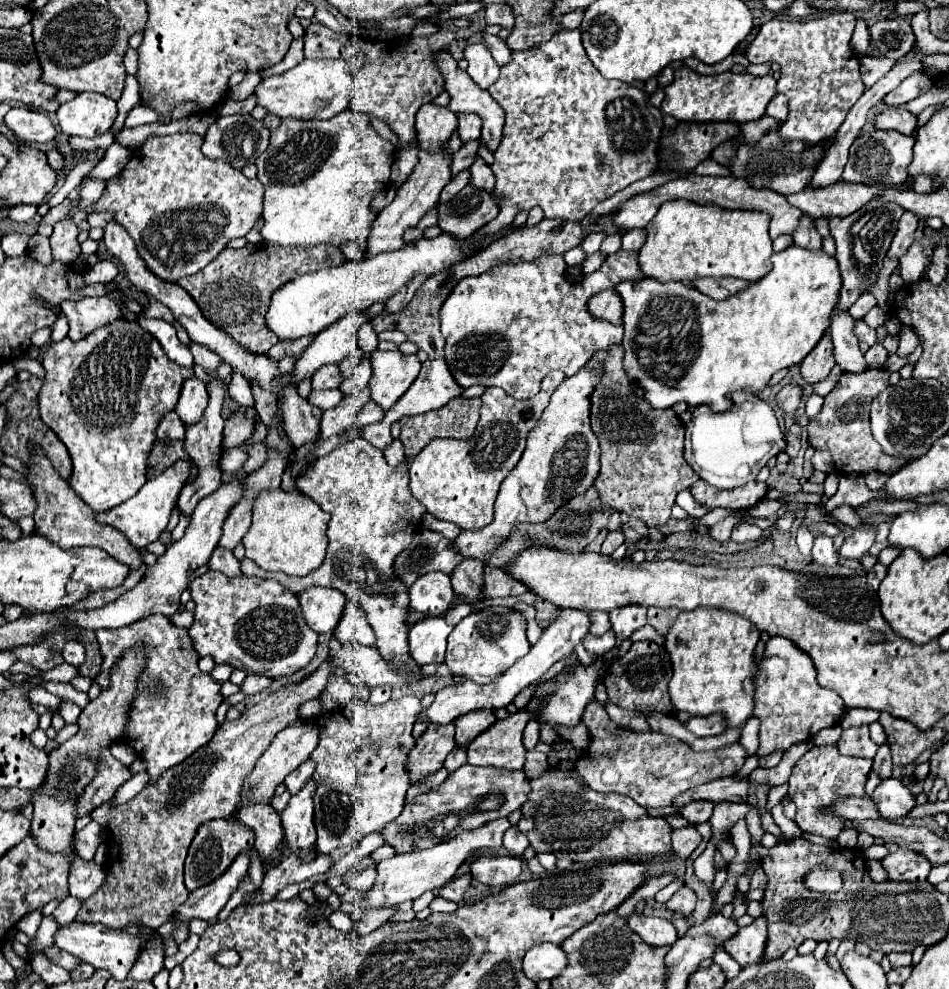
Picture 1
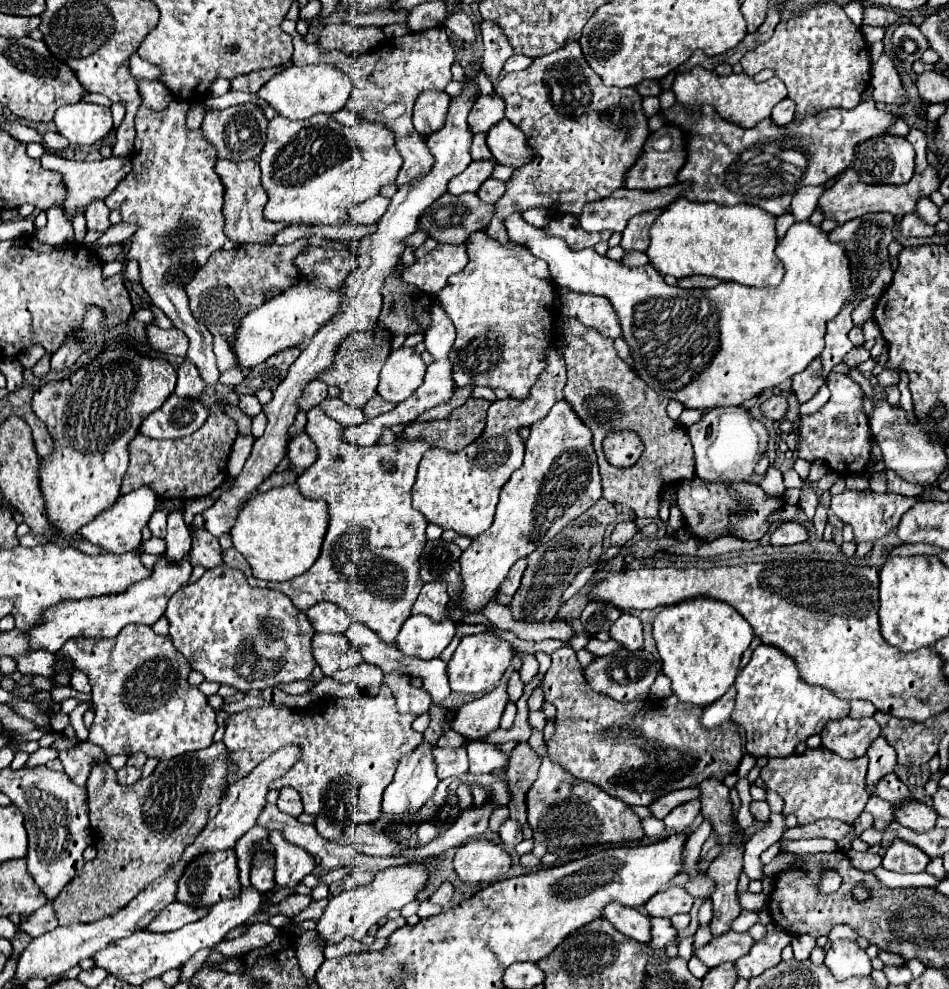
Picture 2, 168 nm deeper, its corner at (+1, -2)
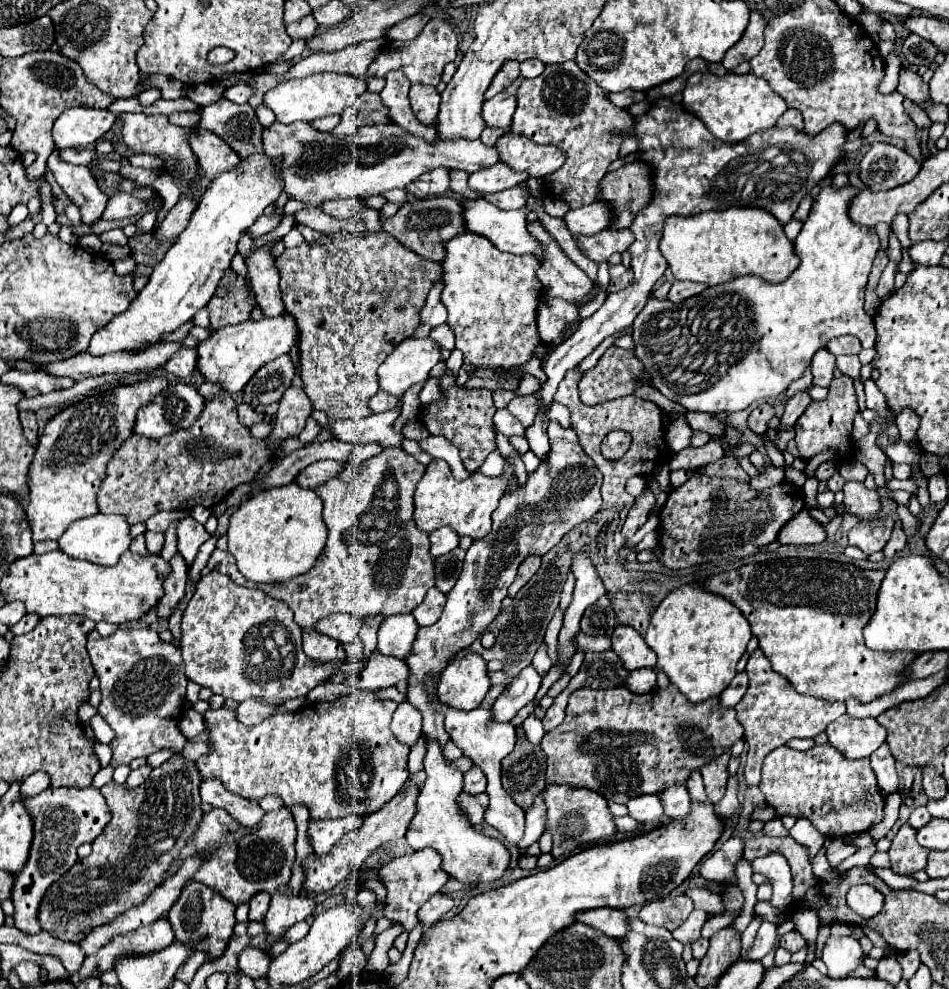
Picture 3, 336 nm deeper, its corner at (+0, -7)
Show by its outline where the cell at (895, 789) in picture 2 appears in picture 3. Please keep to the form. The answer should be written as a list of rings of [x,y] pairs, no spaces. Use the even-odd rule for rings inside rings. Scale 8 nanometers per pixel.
[[[917,807],[917,809],[911,813],[911,817],[909,817],[909,825],[915,827],[915,829],[919,829],[919,827],[923,827],[929,819],[931,819],[929,811],[927,811],[925,807]]]

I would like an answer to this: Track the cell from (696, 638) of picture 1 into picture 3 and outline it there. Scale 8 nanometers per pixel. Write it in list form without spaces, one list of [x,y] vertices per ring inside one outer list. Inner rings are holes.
[[[697,583],[683,585],[675,591],[671,591],[657,607],[657,611],[651,617],[645,641],[647,645],[657,653],[657,667],[671,679],[671,683],[691,701],[701,703],[709,697],[721,695],[721,691],[731,683],[735,677],[735,667],[741,659],[741,655],[747,649],[747,643],[751,639],[751,627],[747,619],[741,615],[741,611],[721,595],[703,591]]]

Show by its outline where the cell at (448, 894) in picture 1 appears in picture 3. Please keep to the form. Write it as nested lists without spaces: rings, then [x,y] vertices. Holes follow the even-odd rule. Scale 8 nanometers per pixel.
[[[435,893],[419,909],[419,921],[423,921],[425,929],[429,929],[433,923],[437,923],[451,909],[453,909],[453,899],[447,897],[447,895],[443,895],[443,893]]]

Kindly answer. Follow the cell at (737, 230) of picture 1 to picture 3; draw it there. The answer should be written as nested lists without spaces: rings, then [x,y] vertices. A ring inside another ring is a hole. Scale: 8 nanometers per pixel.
[[[729,207],[725,211],[705,211],[693,217],[667,217],[659,243],[675,279],[707,285],[727,283],[735,277],[755,275],[767,283],[785,281],[799,265],[793,243],[785,237],[781,223],[755,207]]]

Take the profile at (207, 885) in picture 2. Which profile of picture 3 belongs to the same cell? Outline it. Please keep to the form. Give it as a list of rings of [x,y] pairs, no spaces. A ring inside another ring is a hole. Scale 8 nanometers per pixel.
[[[191,881],[189,885],[185,885],[179,901],[171,907],[167,917],[175,929],[177,941],[187,943],[187,941],[197,941],[201,937],[207,937],[197,943],[197,949],[211,953],[211,959],[217,959],[223,955],[223,951],[233,935],[233,927],[237,923],[235,905],[231,901],[225,901],[225,897],[221,897],[221,893],[213,893],[211,889],[205,889],[199,881]]]

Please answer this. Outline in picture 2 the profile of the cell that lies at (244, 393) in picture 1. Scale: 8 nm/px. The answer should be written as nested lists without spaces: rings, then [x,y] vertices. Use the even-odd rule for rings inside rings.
[[[234,366],[233,368],[230,368],[230,370],[226,370],[226,372],[222,372],[220,374],[219,382],[233,389],[234,387],[240,385],[244,378],[245,376],[242,370]]]

